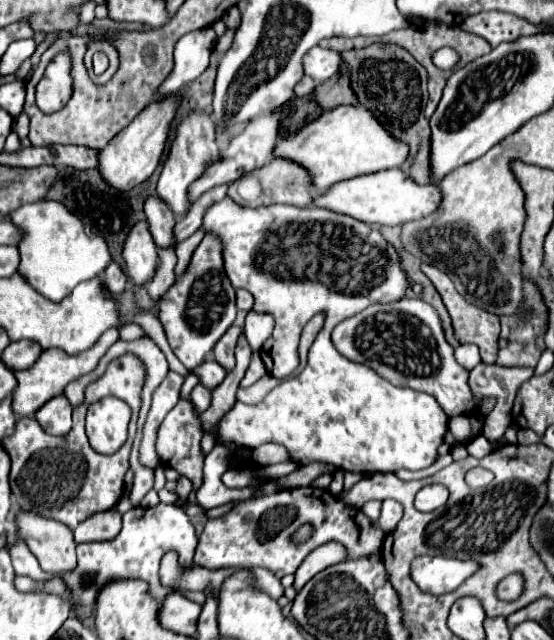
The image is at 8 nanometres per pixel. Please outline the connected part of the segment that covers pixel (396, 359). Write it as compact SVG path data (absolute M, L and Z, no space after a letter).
M422 299L372 305L350 319L344 319L332 331L332 343L340 355L374 369L392 385L432 395L450 417L480 409L482 401L472 399L468 371L456 363L454 349L444 339L438 313Z

